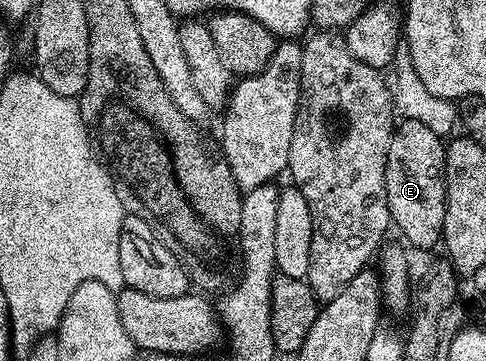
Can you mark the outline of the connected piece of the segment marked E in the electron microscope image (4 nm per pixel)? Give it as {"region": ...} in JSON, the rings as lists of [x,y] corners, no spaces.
{"region":[[[402,119],[394,128],[394,136],[388,145],[388,161],[386,162],[386,200],[390,210],[391,224],[407,239],[411,248],[419,247],[426,251],[429,247],[439,246],[444,225],[444,209],[446,208],[446,143],[443,136],[432,133],[425,125],[415,119]]]}

